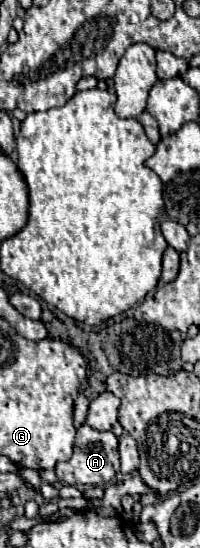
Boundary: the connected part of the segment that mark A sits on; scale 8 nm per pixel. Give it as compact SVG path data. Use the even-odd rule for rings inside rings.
M82 424L78 428L72 458L68 462L56 464L56 476L60 478L60 482L70 484L70 486L84 486L84 484L100 486L100 484L110 482L118 470L120 470L120 462L118 462L118 440L116 440L116 436L112 432L92 430L88 424Z

